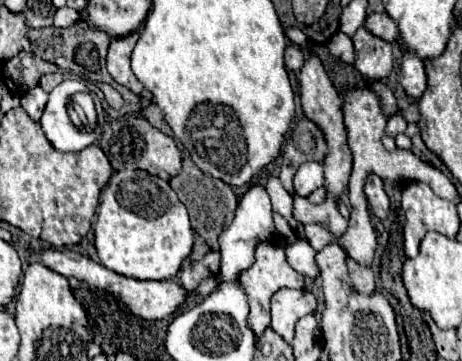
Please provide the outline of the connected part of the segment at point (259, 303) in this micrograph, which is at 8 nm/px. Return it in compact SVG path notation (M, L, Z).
M261 242L255 248L255 262L253 266L249 266L247 270L243 270L237 278L237 284L243 288L243 292L247 294L247 302L249 302L249 316L247 316L247 326L253 330L255 338L259 338L263 334L263 330L269 326L269 300L271 296L281 290L281 288L303 288L303 274L295 272L289 264L287 258L281 250L285 242Z

